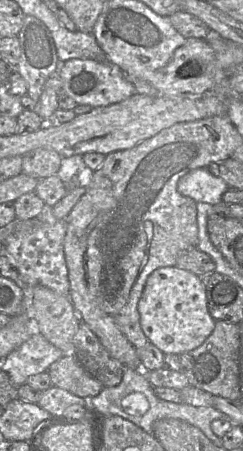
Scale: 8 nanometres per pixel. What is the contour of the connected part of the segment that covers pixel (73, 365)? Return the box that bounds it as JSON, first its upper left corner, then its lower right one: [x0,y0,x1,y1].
[47,354,104,400]

